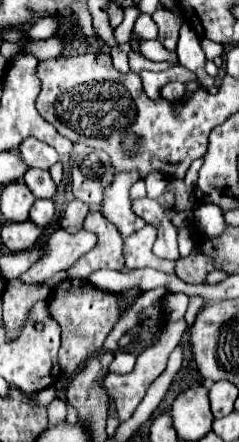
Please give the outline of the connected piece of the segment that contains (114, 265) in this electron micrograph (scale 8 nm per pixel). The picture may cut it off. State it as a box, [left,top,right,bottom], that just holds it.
[68,211,124,279]

